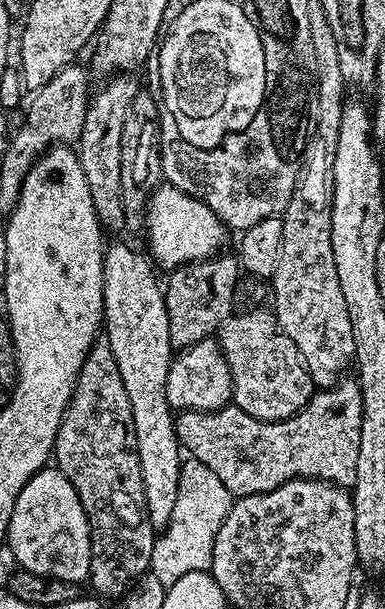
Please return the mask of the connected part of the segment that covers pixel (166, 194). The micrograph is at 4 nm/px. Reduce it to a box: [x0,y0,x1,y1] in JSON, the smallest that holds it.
[148,184,226,268]

